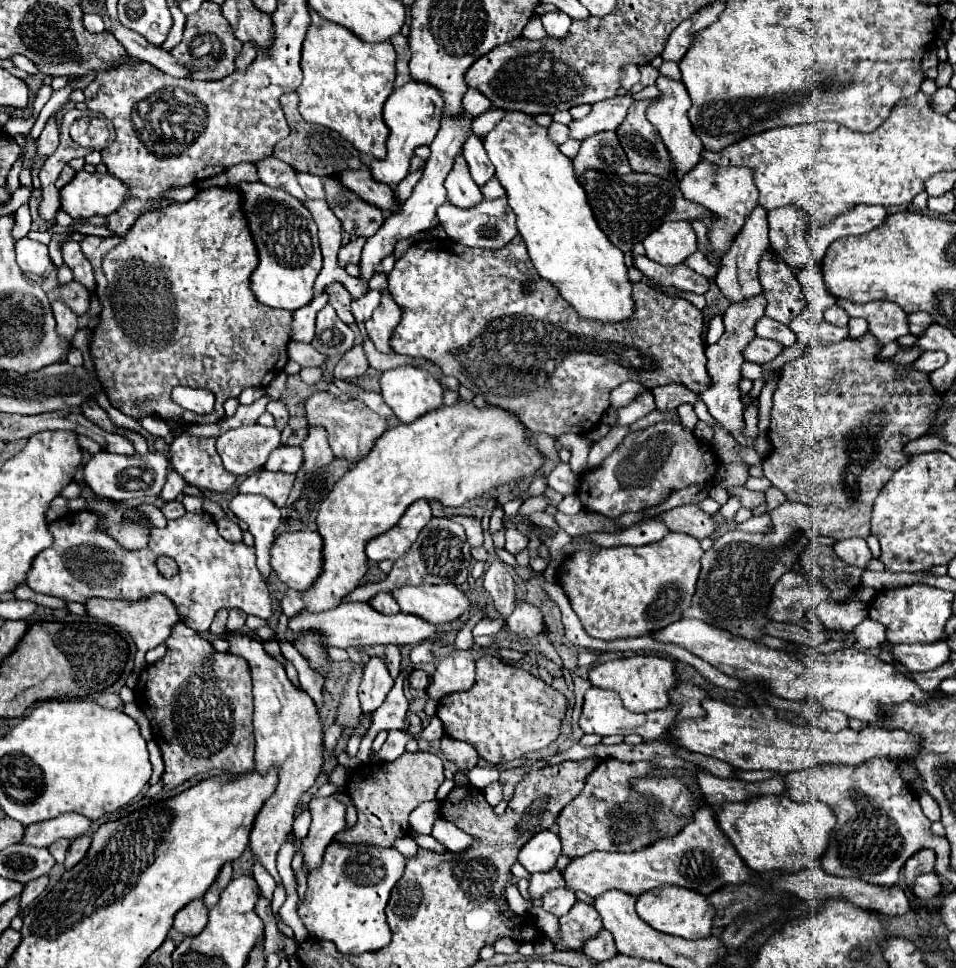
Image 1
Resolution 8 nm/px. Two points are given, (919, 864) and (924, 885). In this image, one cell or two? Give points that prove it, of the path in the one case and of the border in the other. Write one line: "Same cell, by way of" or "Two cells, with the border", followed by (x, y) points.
Two cells, with the border (911, 893), (913, 891), (913, 884), (919, 876), (922, 876), (923, 874), (930, 874), (931, 872), (934, 872), (936, 870)

